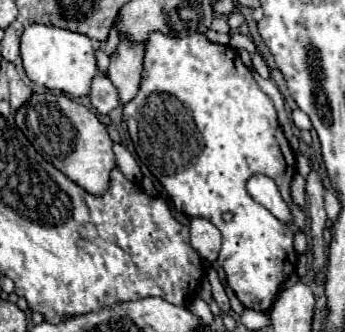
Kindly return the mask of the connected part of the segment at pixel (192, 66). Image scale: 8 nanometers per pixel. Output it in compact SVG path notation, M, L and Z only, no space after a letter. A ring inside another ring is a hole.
M155 32L145 42L145 74L137 96L123 106L123 118L135 152L151 174L163 184L177 212L199 216L215 224L223 236L219 266L227 274L227 282L245 308L267 312L279 288L295 274L297 254L293 248L295 234L307 226L307 216L291 198L291 180L297 174L295 152L291 150L283 128L277 122L273 100L259 88L251 70L241 62L231 46L209 42L205 34L187 38L171 38ZM255 174L265 174L275 180L283 200L289 204L295 220L291 226L281 224L265 206L257 204L247 192L247 180Z

